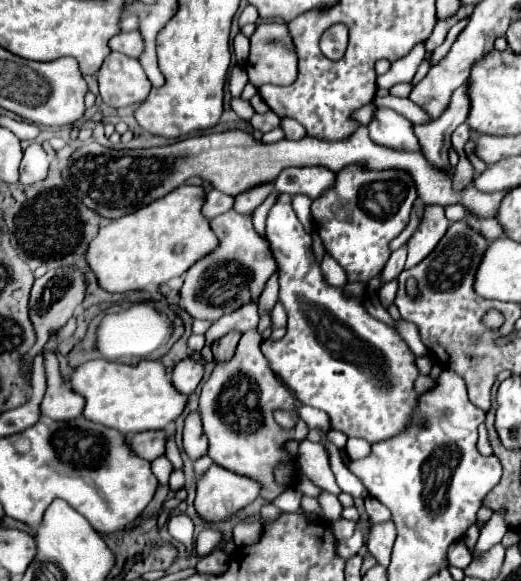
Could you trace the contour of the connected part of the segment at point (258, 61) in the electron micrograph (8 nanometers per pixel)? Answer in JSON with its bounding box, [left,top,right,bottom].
[247,22,299,88]

